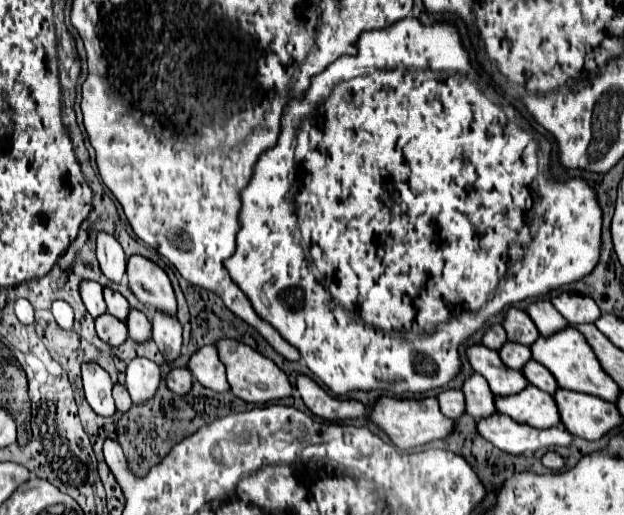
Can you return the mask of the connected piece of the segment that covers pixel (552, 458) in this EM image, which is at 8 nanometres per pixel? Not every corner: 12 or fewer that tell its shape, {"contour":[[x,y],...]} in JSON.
{"contour":[[554,451],[542,457],[544,467],[560,471],[564,467],[564,459]]}

